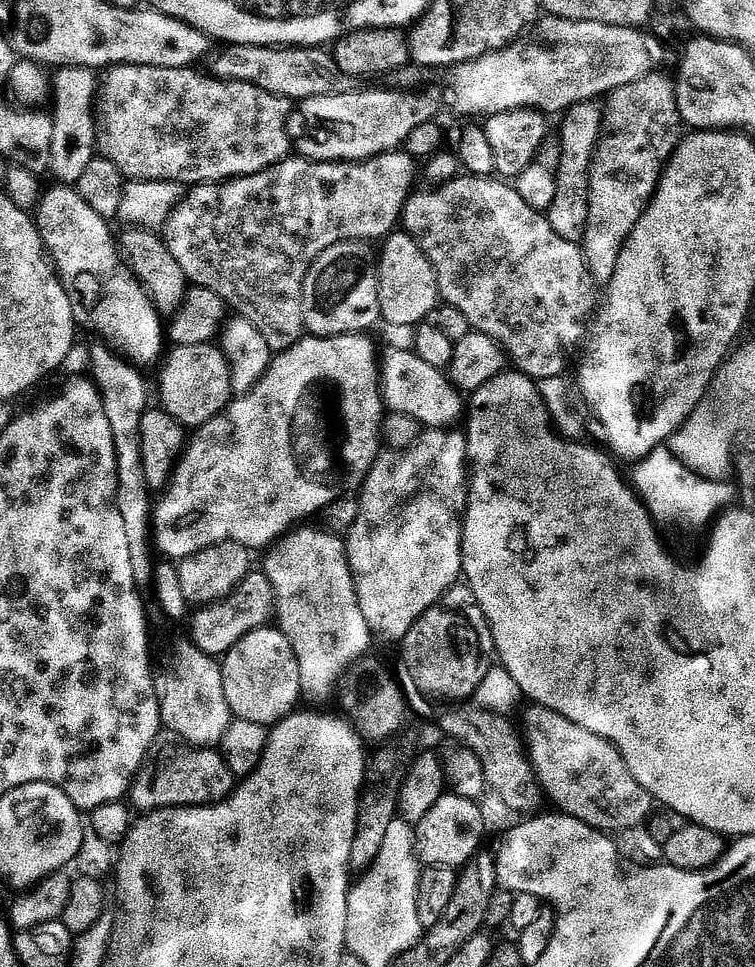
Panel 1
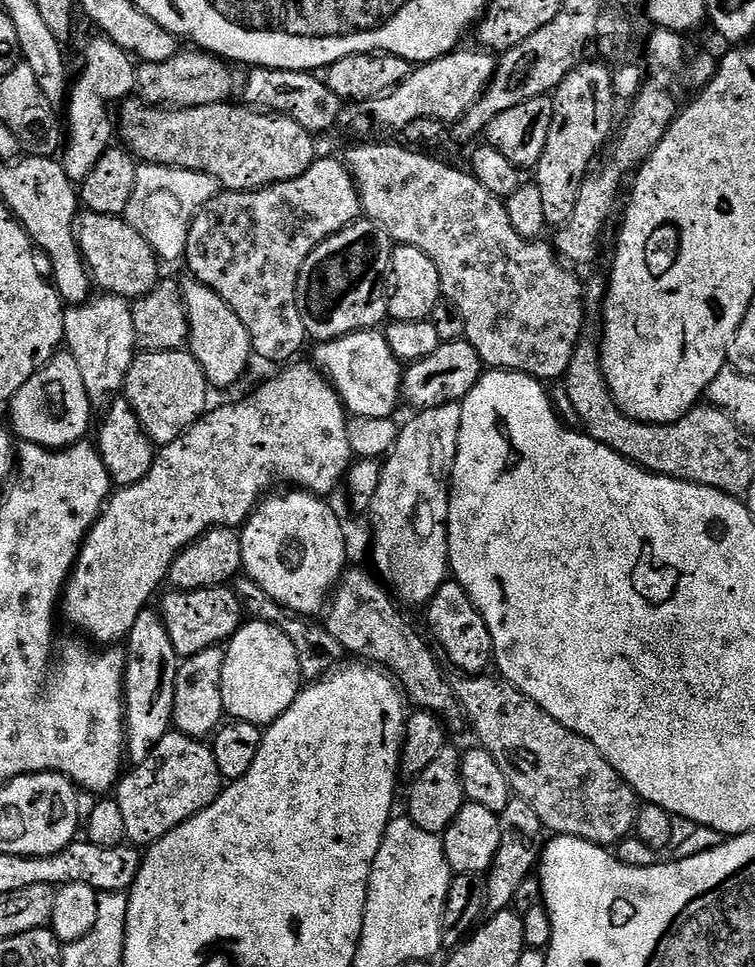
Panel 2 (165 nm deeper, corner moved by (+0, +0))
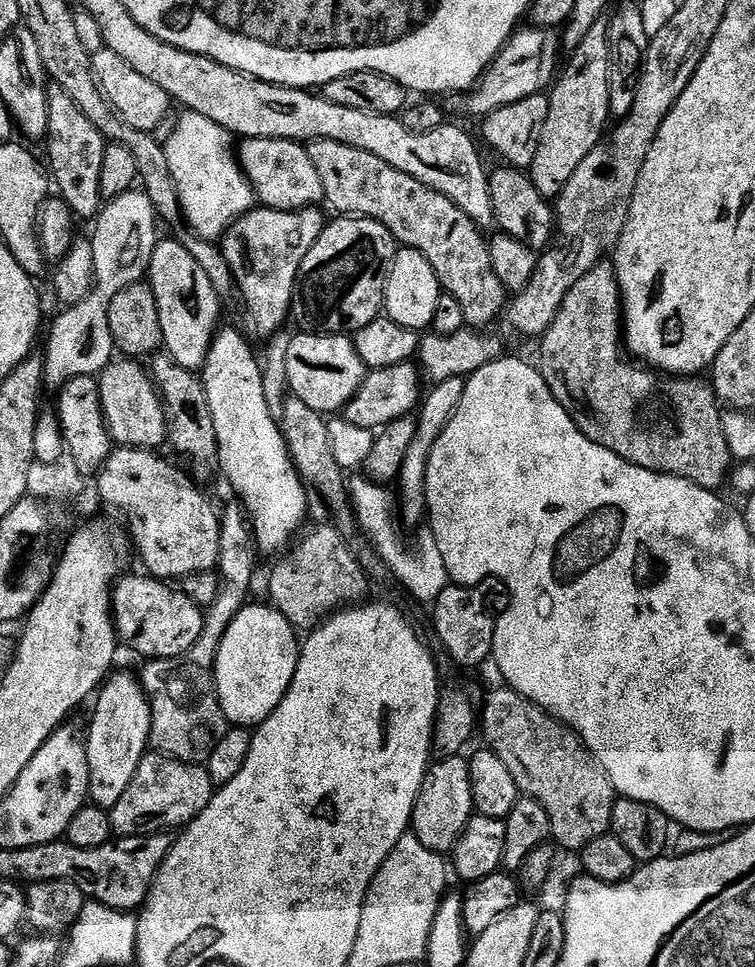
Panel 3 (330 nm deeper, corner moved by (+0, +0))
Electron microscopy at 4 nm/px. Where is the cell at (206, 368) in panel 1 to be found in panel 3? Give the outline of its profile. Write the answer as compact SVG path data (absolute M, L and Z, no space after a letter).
M116 358L113 359L111 364L104 367L103 372L99 373L102 410L104 411L104 420L108 424L108 432L117 445L156 450L161 447L159 444L163 440L165 443L169 439L168 414L164 411L163 399L156 387L155 380L150 375L149 369L145 365L143 368L140 364L143 363L136 358Z

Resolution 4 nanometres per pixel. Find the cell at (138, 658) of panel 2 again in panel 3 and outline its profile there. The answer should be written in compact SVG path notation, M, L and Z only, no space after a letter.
M119 670L113 671L104 681L95 700L96 709L92 712L88 732L86 728L90 766L88 795L91 803L111 810L118 798L126 794L126 786L130 786L142 758L149 751L152 738L152 707L139 679L133 673L131 676L130 673Z

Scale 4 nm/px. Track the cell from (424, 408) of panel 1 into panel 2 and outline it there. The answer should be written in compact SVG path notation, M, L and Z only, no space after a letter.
M383 331L355 332L337 340L317 343L315 347L311 363L332 381L345 409L353 417L389 418L402 404L402 365L390 350Z

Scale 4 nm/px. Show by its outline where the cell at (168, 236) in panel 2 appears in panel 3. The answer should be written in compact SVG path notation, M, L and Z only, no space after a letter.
M187 110L181 113L180 121L173 126L163 146L178 186L183 219L200 236L220 238L237 218L252 211L257 203L256 191L240 166L232 133L218 126L218 122L210 122L203 114Z

